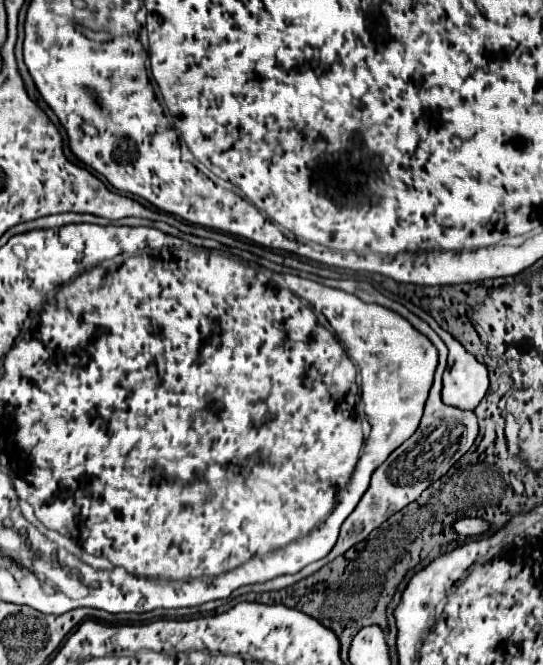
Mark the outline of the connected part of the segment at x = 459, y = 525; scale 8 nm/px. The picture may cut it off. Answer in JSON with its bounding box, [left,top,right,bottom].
[453,517,491,537]

